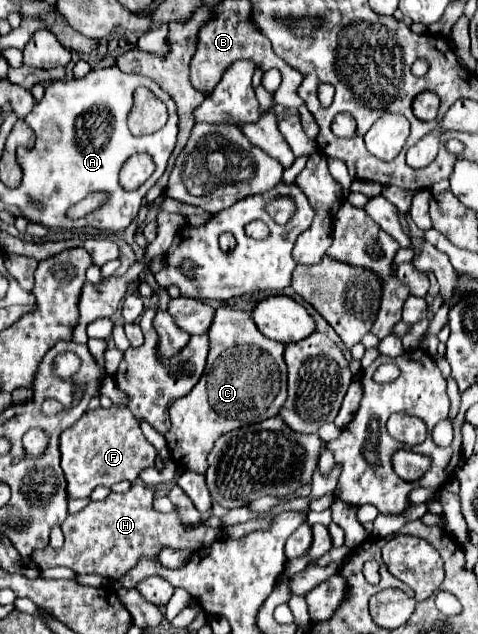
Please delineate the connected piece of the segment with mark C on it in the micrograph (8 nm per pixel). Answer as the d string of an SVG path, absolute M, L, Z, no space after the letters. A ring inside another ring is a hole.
M218 308L208 328L208 338L210 354L206 370L190 394L170 406L172 426L164 434L172 460L180 468L200 474L206 472L206 456L220 434L276 416L286 402L284 346L266 338L250 314L234 308Z

